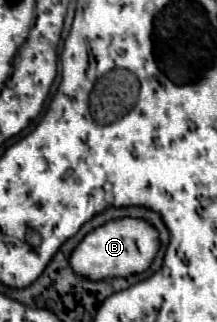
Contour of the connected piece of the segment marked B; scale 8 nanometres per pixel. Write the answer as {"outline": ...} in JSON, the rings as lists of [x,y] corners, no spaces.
{"outline":[[[118,218],[108,220],[106,224],[88,232],[78,246],[72,250],[70,266],[74,272],[88,280],[106,280],[106,278],[128,278],[134,274],[142,274],[150,268],[160,248],[158,230],[144,218]]]}

